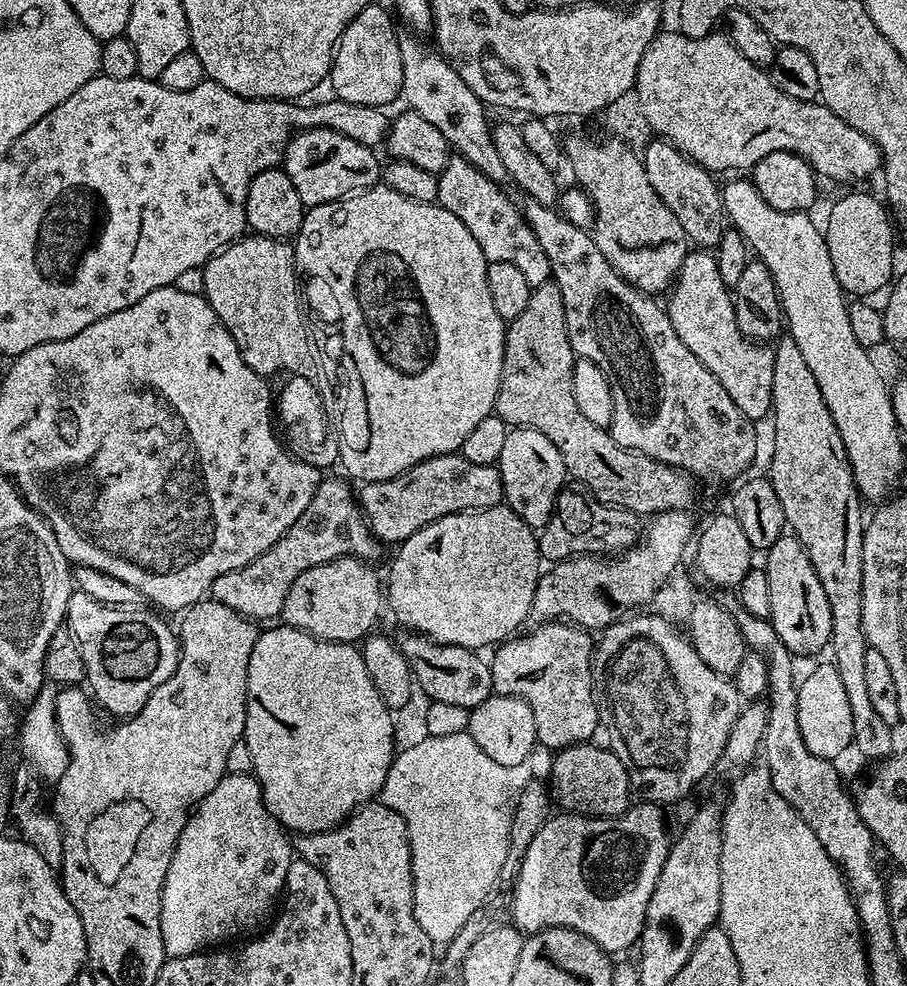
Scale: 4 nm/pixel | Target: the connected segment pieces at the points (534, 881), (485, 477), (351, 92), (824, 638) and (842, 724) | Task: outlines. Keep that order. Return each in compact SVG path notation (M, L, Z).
M655 802L633 803L627 812L621 816L609 816L601 818L598 816L582 816L579 814L553 815L538 834L530 842L526 854L520 860L520 873L514 881L514 891L510 896L510 920L515 927L525 934L540 932L543 928L569 928L586 938L590 938L601 950L609 954L624 952L628 947L635 945L640 939L644 923L646 922L646 906L650 906L650 894L654 894L654 882L658 882L658 874L662 874L662 866L668 858L670 847L670 835L668 836L668 824L664 821L665 809Z
M453 454L450 456L435 456L429 460L418 462L410 470L398 474L389 480L370 480L359 489L358 503L360 511L364 513L364 519L368 521L368 528L376 536L376 539L385 545L399 545L401 540L410 538L418 530L430 526L430 522L438 522L438 518L446 518L455 512L467 512L477 508L493 508L501 503L504 498L502 490L502 478L499 467L495 464L478 466L470 462L464 456Z
M369 2L346 26L332 55L330 85L335 99L354 102L358 106L384 108L400 96L402 86L402 54L398 50L398 28L392 25L394 16L387 7Z
M785 534L766 549L766 556L766 571L770 578L768 619L772 621L782 646L796 658L812 656L823 648L825 651L832 638L830 602L826 602L826 590L822 590L822 582L818 582L818 574L814 574L814 566L802 542L798 542L796 536Z
M835 663L820 664L808 677L799 681L798 694L798 730L802 730L802 742L806 742L806 750L810 754L818 754L818 758L835 761L836 756L843 754L847 748L853 747L854 714L850 714L850 698L846 698L846 686L842 686L842 678L838 674Z

